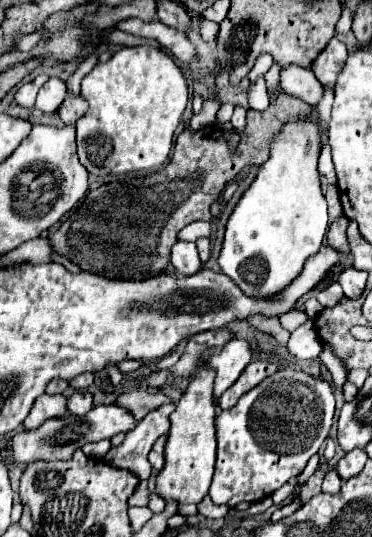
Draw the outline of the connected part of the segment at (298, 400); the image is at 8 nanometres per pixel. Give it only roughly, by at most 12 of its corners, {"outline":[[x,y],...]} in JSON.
{"outline":[[277,370],[215,418],[209,496],[299,476],[329,436],[329,382]]}

